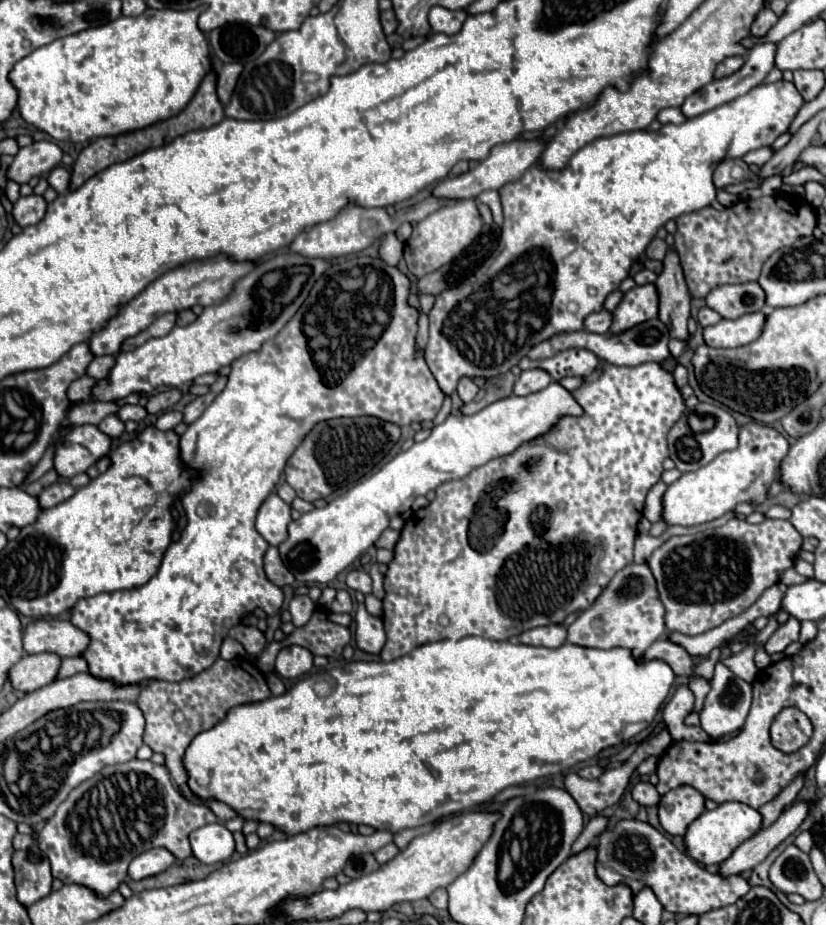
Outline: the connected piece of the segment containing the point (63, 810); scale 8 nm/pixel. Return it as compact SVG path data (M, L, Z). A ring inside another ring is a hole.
M130 759L128 763L108 765L100 769L92 779L80 783L72 789L68 799L56 809L56 813L38 831L38 847L48 855L52 863L52 875L62 883L78 883L90 887L100 897L110 895L126 879L128 863L144 851L154 847L168 849L176 859L186 859L192 855L188 835L206 825L214 823L216 815L206 805L188 803L186 797L174 787L170 773L164 765L154 765L152 761Z

